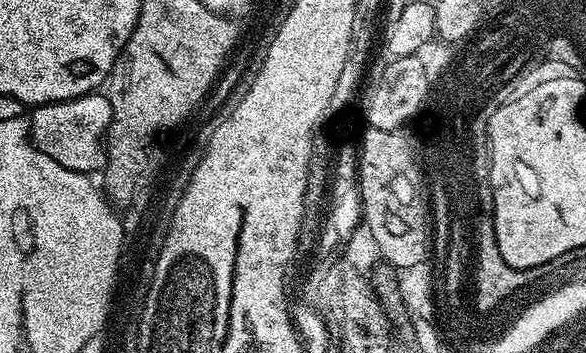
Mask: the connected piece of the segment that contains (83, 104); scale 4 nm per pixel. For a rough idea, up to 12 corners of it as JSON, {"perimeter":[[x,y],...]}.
{"perimeter":[[104,93],[32,109],[30,141],[85,175],[106,167]]}

